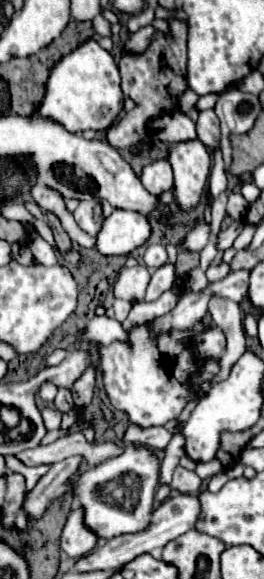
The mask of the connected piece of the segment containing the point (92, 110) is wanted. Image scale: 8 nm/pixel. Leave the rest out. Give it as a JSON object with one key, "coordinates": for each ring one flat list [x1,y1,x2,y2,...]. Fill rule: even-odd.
{"coordinates":[[88,40,52,68,46,96,38,112,44,118,60,122,68,132,106,130,123,112,123,99,120,72,114,58,110,52,102,50,98,42]]}

